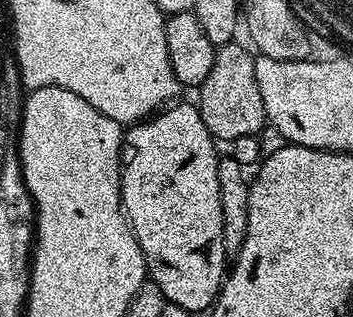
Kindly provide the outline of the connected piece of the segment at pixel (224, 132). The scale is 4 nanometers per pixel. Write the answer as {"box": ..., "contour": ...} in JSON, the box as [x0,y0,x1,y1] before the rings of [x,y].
{"box":[197,43,267,142],"contour":[[[232,43],[216,48],[213,71],[209,71],[205,83],[197,87],[197,108],[205,127],[216,142],[239,141],[242,137],[262,134],[267,112],[261,103],[261,87],[257,87],[255,57],[246,44]]]}

